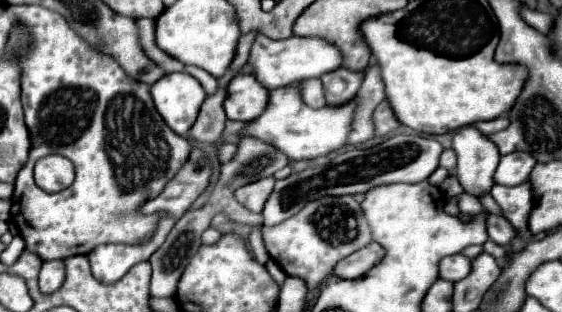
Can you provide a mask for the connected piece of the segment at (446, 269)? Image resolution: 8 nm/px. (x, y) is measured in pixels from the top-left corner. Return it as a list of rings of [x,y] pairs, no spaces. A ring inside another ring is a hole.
[[[452,255],[440,261],[440,277],[446,281],[460,281],[472,271],[472,261],[466,255]]]

